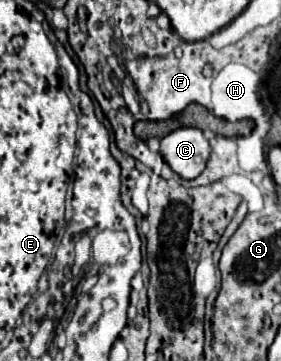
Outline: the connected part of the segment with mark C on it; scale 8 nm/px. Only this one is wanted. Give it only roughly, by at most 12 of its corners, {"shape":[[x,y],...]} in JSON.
{"shape":[[198,128],[160,140],[164,162],[186,180],[202,174],[210,144]]}

